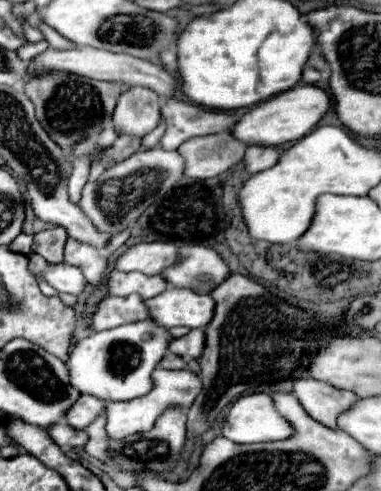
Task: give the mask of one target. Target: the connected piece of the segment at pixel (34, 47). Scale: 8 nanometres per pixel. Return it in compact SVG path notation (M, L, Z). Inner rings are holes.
M43 40L43 42L37 42L37 44L25 44L25 46L21 46L21 50L17 50L17 56L21 58L21 60L25 60L25 62L29 62L35 54L39 54L41 50L45 50L49 44Z

